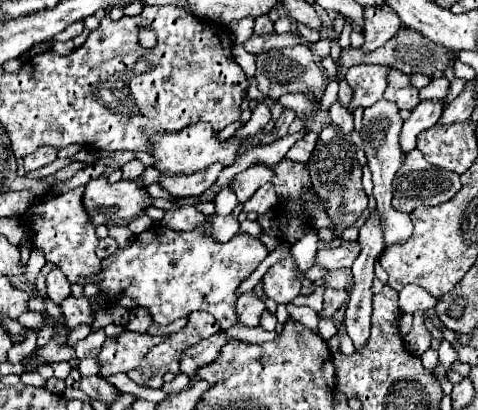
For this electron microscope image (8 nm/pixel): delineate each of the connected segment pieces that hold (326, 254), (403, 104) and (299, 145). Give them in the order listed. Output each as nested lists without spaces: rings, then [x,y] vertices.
[[[353,243],[351,247],[335,247],[335,249],[321,249],[317,251],[315,265],[321,265],[325,269],[341,269],[351,267],[357,255],[361,253],[361,243]]]
[[[393,69],[387,75],[385,99],[395,101],[399,105],[399,109],[409,109],[409,111],[413,111],[421,103],[419,89],[415,89],[411,85],[409,75],[405,75],[401,71],[393,71]]]
[[[311,131],[311,133],[307,133],[301,141],[297,141],[297,143],[287,151],[285,159],[295,161],[295,163],[307,163],[309,155],[311,155],[311,151],[313,151],[313,147],[315,147],[315,143],[317,143],[317,133]]]

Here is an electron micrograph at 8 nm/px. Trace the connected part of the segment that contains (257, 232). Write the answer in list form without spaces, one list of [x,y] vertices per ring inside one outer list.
[[[245,219],[243,223],[241,223],[241,227],[239,227],[239,231],[237,231],[237,235],[243,235],[243,233],[247,233],[247,235],[253,235],[253,237],[261,237],[263,235],[263,229],[261,229],[261,225],[257,223],[257,221],[249,221],[249,219]]]

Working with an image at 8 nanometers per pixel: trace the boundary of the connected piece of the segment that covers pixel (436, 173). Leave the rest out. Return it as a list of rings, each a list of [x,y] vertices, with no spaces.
[[[413,149],[405,155],[403,165],[399,167],[395,181],[393,181],[393,207],[405,213],[411,213],[419,205],[441,205],[455,197],[455,193],[461,189],[461,181],[457,173],[433,167],[425,161],[421,151]]]

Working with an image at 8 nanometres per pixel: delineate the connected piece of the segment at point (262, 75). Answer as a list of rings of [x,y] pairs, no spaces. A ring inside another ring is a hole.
[[[303,43],[293,47],[283,47],[283,49],[271,49],[267,53],[257,55],[255,59],[257,59],[257,73],[255,73],[257,89],[263,95],[269,95],[271,99],[279,99],[281,95],[287,93],[315,93],[325,83],[321,67],[313,61],[311,49]]]

